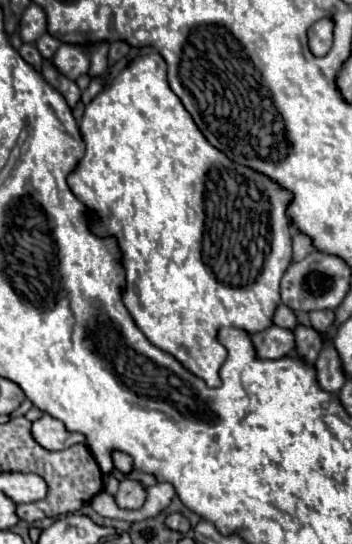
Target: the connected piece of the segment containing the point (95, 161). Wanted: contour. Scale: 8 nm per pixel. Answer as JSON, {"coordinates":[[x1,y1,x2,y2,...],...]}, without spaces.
{"coordinates":[[156,51,144,57,138,57,130,67,126,67,118,77,114,77,112,85,106,87,102,93,98,93,96,99,86,107,86,113,80,123,82,123,80,129,82,129,86,151,76,171,68,177,68,185,72,193,76,195,76,199,82,201,86,207,86,215,90,217,90,231,102,239,114,237,118,243,120,261,126,271,126,295,122,295,122,301,128,313,132,315,140,331,148,337,148,341,152,341,152,345,176,357,190,373,200,377,208,387,220,387,222,379,218,371,222,363,226,361,226,349,218,341,218,329,238,327,238,329,244,329,248,335,256,335,272,327,274,311,280,305,280,279,292,261,292,237,290,237,288,217,286,217,286,205,292,199,290,193,278,187,268,177,230,161,224,153,220,153,216,147,212,147,204,139,204,135,200,133,200,129,196,127,196,123,192,121,184,105,180,103,180,99,168,87,166,63]]}

